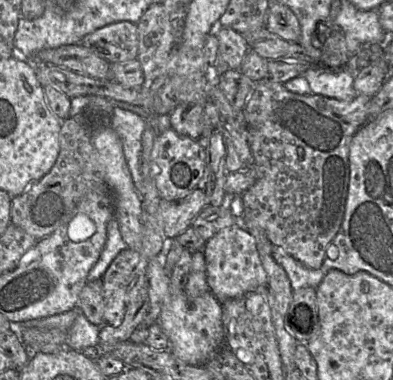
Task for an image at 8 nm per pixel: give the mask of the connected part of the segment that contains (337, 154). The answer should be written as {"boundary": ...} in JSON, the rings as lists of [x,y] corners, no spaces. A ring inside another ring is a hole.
{"boundary":[[[272,79],[257,82],[244,109],[244,117],[247,125],[247,141],[250,145],[254,163],[257,168],[257,180],[254,185],[241,195],[244,204],[244,214],[247,218],[253,218],[263,229],[267,238],[274,246],[284,249],[289,255],[300,261],[303,265],[311,269],[319,269],[323,265],[327,248],[336,236],[345,212],[346,198],[349,186],[349,150],[355,133],[368,121],[369,108],[372,97],[358,95],[352,101],[340,101],[338,99],[325,97],[322,95],[309,94],[300,95],[290,92],[285,85]]]}

